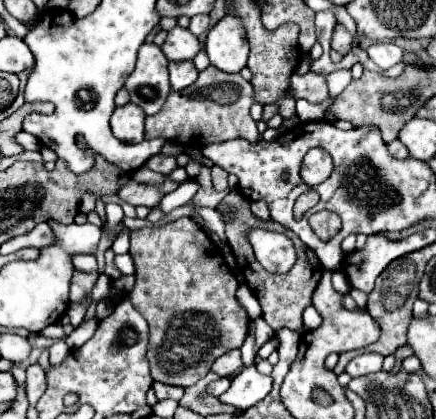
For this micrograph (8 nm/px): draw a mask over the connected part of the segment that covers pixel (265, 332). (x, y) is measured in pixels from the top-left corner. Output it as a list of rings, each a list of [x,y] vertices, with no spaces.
[[[258,318],[254,320],[255,324],[255,355],[259,348],[268,340],[275,336],[275,331],[263,320],[263,318]]]

